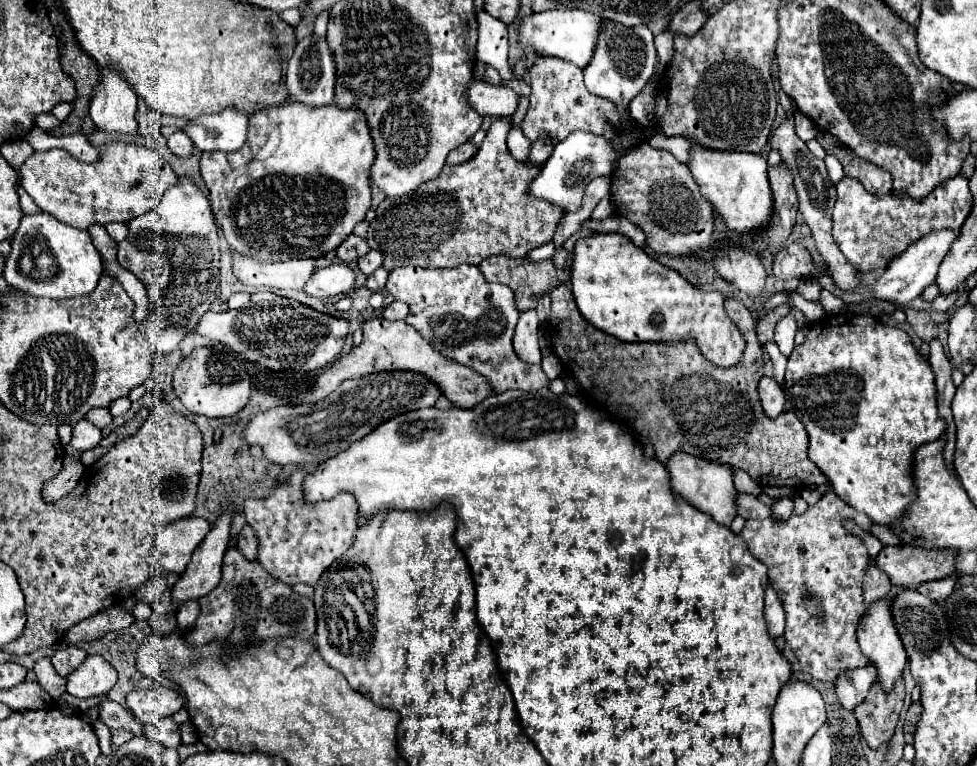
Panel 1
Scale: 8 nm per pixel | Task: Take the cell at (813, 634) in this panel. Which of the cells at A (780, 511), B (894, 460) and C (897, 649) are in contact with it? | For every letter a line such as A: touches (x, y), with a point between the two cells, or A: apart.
A: touches (780, 520)
B: touches (852, 505)
C: touches (857, 638)

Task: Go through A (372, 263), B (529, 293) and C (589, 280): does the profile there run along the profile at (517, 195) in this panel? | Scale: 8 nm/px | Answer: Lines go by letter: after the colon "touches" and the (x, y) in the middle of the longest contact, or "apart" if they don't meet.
A: touches (380, 253)
B: touches (500, 254)
C: apart

